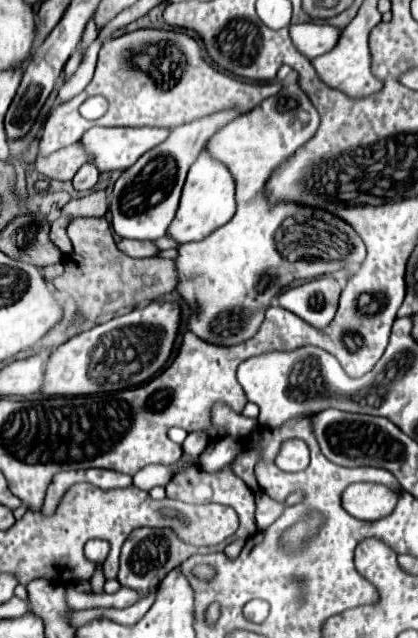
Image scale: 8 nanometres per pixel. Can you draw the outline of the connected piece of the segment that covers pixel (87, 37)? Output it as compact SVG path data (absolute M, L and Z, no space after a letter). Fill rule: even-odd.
M91 18L87 22L82 35L82 59L85 57L85 52L90 44L97 38L98 33L95 25L95 18Z

